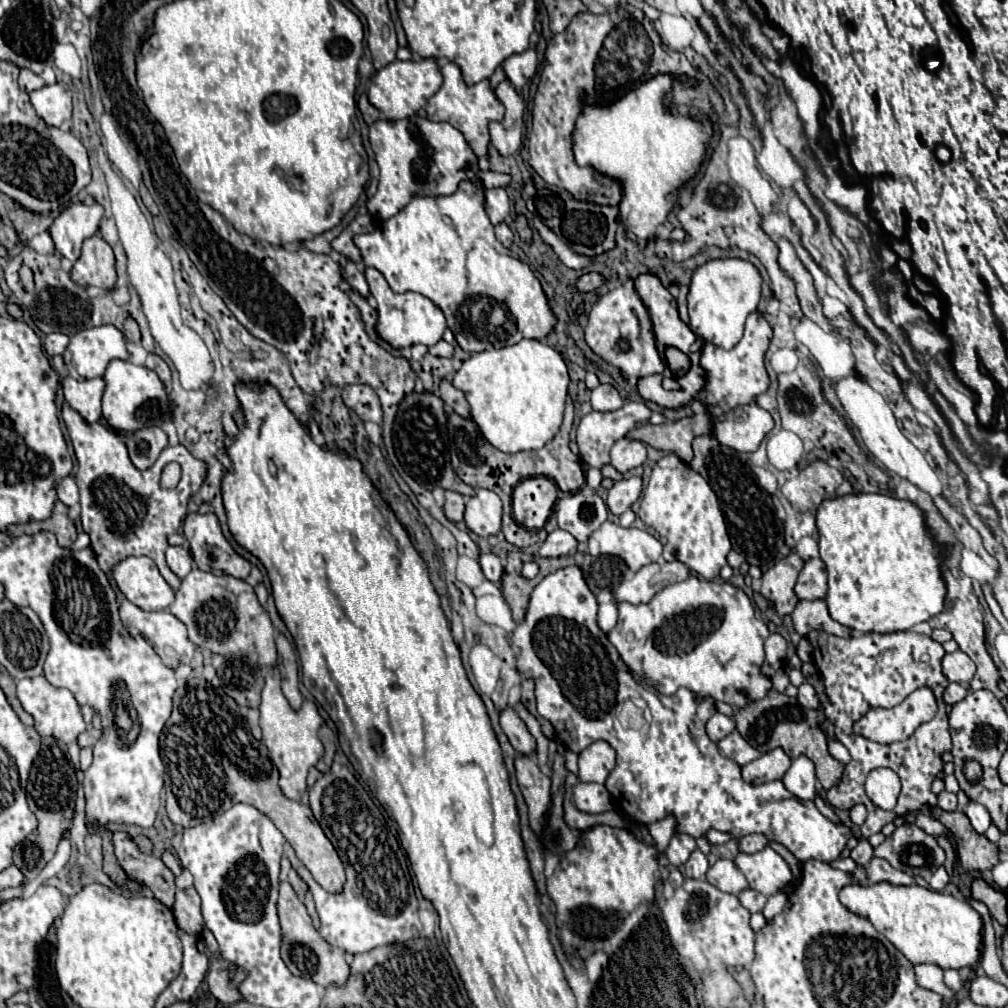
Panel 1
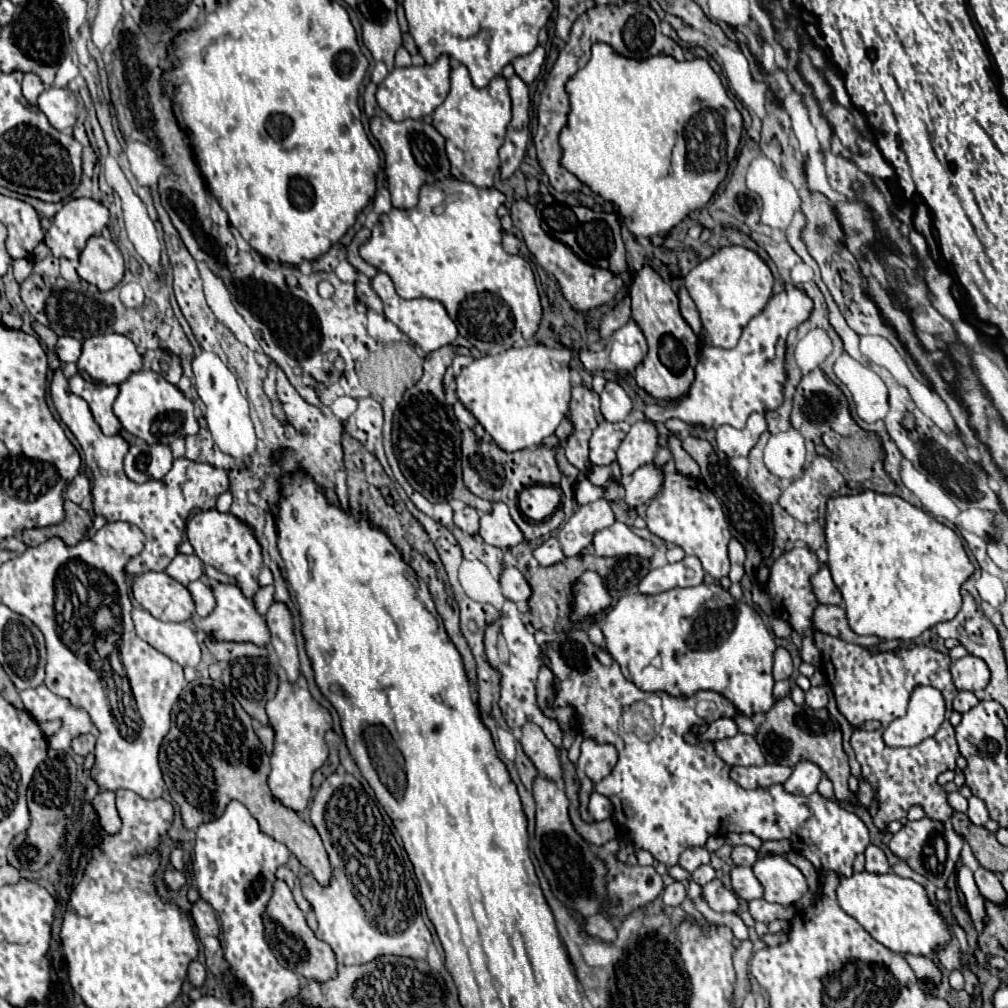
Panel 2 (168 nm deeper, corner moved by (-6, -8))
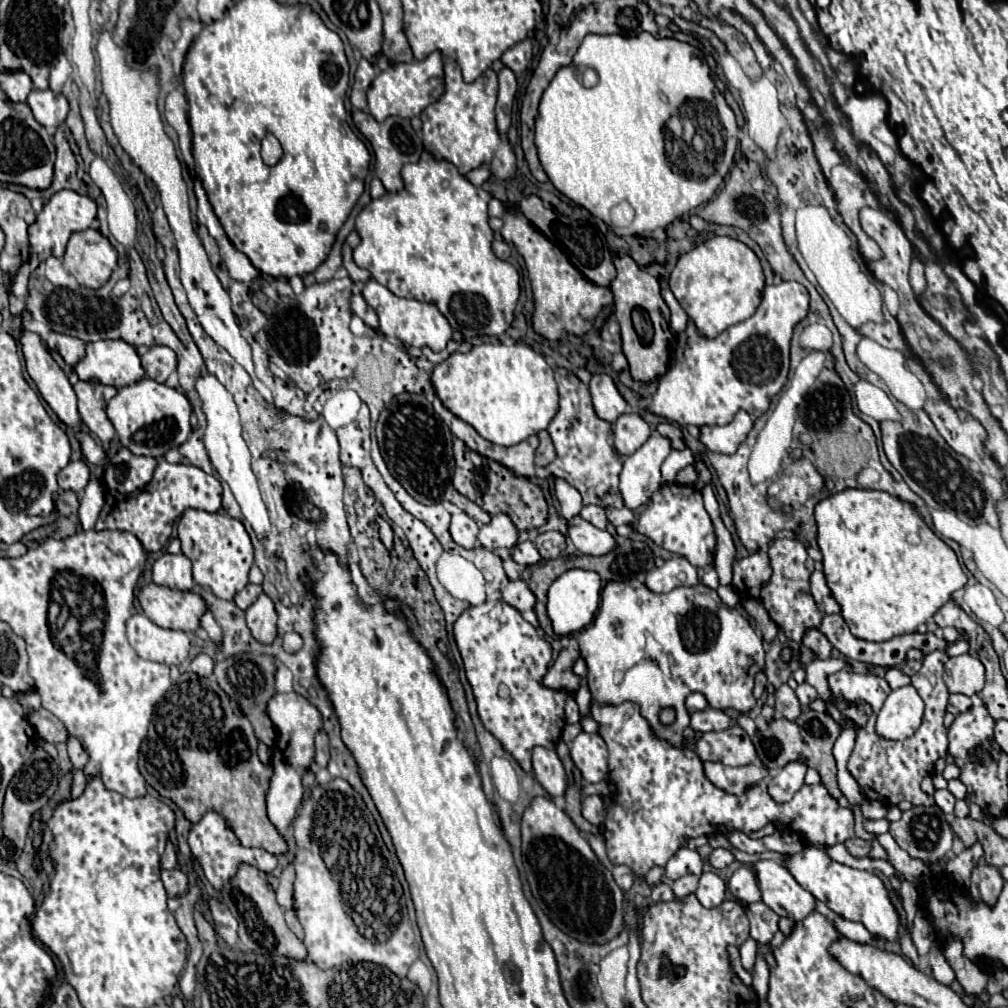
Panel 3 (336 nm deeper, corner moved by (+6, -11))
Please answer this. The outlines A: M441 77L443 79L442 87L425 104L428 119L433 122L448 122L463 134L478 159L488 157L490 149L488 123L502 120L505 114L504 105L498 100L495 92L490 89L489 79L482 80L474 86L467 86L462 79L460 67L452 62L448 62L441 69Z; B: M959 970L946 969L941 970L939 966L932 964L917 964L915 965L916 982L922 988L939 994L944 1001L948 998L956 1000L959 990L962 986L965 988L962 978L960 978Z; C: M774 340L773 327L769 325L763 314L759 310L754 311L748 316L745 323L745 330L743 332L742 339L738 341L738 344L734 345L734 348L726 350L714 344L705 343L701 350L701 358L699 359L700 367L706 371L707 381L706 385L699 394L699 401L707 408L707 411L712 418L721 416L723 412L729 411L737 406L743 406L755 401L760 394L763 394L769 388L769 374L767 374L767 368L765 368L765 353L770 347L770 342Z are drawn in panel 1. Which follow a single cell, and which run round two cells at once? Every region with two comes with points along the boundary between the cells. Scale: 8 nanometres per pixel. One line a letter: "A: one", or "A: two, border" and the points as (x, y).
A: one
B: two, border (943, 970), (943, 982), (957, 994)
C: one

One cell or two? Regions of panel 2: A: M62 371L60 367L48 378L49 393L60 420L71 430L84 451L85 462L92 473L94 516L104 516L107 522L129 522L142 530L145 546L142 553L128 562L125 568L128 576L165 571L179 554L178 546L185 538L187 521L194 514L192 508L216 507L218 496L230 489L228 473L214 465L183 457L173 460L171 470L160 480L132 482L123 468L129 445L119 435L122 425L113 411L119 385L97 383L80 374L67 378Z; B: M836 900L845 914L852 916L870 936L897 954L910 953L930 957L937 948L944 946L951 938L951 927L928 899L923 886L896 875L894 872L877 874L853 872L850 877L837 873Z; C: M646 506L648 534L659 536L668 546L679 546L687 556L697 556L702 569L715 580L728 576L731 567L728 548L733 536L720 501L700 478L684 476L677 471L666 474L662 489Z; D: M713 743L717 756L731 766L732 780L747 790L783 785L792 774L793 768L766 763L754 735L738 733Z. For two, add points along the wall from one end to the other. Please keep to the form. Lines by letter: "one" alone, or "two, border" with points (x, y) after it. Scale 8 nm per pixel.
A: two, border (69, 378), (69, 388), (85, 401), (94, 421), (101, 430), (107, 435), (118, 435)
B: one
C: one
D: two, border (765, 763), (744, 766), (733, 765), (731, 767)

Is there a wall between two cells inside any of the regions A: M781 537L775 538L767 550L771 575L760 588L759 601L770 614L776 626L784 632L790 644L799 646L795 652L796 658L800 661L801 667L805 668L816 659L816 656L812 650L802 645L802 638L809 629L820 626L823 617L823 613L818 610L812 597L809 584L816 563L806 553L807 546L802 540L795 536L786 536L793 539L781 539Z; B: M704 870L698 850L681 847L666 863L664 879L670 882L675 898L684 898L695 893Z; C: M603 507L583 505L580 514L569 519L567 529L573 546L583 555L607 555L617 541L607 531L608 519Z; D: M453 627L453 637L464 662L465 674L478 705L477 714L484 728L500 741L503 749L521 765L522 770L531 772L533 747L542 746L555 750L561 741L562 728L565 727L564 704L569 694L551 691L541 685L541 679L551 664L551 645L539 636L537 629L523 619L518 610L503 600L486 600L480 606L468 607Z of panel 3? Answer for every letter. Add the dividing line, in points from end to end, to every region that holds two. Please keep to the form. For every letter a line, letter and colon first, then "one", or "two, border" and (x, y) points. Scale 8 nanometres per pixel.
A: one
B: two, border (699, 875), (687, 872), (670, 882)
C: two, border (578, 516), (594, 526), (605, 528)
D: one

